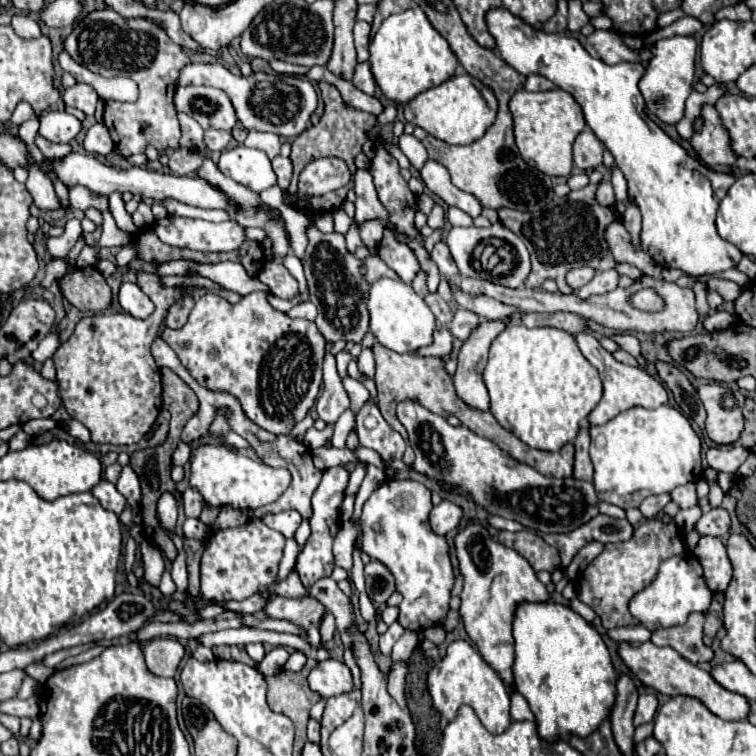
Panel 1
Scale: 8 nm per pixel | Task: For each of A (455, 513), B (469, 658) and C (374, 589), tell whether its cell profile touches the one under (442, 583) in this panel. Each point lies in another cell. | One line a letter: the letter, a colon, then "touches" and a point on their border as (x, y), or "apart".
A: touches (430, 524)
B: apart
C: touches (389, 571)

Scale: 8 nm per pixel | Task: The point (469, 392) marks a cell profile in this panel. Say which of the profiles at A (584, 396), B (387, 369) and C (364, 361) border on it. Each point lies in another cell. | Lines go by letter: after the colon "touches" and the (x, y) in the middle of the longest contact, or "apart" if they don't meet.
A: touches (486, 363)
B: touches (463, 400)
C: apart

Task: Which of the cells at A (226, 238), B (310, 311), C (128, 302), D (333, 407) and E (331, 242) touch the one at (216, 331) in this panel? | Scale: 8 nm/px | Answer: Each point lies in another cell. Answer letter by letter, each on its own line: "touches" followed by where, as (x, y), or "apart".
A: apart
B: touches (299, 317)
C: apart
D: touches (322, 382)
E: touches (320, 331)

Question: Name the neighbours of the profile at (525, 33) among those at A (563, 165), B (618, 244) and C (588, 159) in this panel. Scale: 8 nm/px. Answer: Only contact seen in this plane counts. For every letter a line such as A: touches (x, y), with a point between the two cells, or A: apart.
A: touches (575, 101)
B: touches (650, 257)
C: touches (596, 136)

